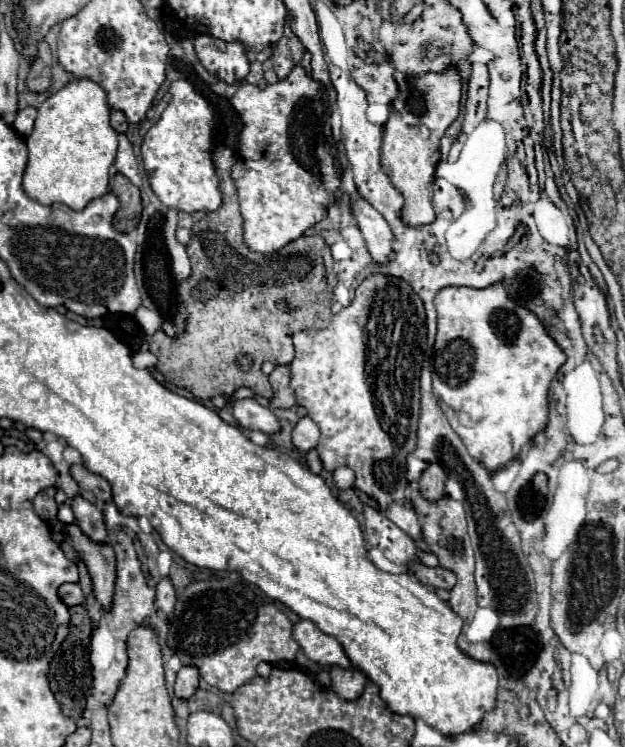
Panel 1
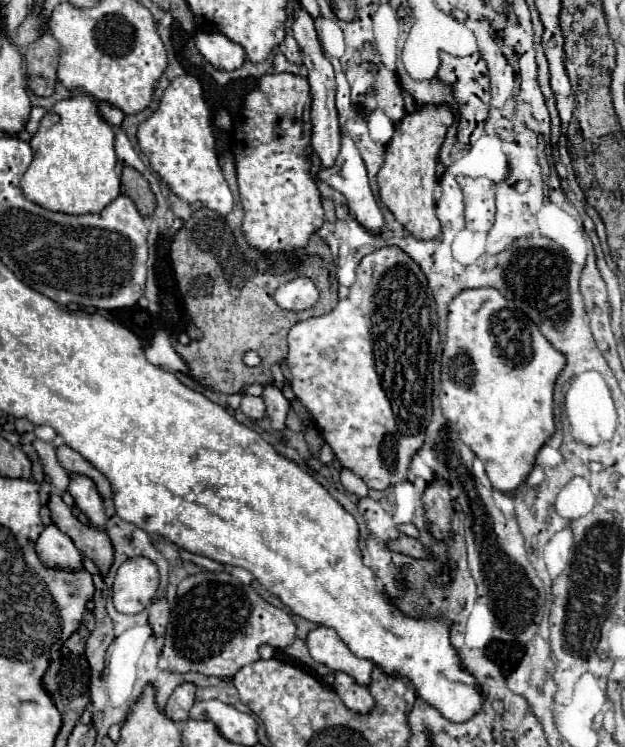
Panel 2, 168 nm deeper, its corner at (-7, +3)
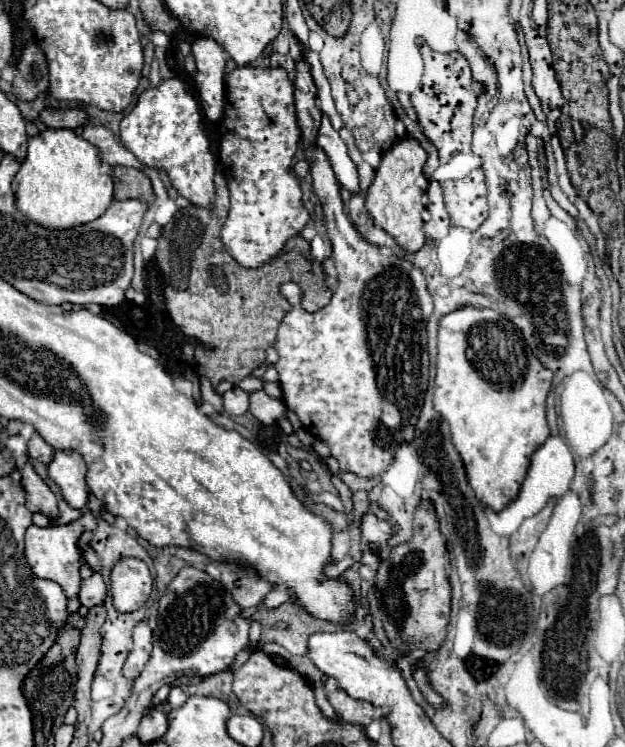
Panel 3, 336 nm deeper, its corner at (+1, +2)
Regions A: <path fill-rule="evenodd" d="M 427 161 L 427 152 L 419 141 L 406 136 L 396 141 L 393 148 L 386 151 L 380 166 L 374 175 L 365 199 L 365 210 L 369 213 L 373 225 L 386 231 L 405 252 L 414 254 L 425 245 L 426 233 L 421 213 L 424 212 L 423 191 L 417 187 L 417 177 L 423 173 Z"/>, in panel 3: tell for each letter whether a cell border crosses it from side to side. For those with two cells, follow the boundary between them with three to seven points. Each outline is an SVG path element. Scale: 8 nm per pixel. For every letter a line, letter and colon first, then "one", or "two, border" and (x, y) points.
A: one

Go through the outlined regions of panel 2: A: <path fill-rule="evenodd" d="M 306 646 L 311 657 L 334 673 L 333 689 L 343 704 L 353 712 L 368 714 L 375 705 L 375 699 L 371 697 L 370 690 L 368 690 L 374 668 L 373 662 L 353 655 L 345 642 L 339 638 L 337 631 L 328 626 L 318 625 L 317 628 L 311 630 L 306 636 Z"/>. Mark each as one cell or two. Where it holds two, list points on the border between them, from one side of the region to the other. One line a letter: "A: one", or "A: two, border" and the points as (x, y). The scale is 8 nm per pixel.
A: two, border (334, 673), (336, 671), (344, 671), (358, 683), (367, 686)

